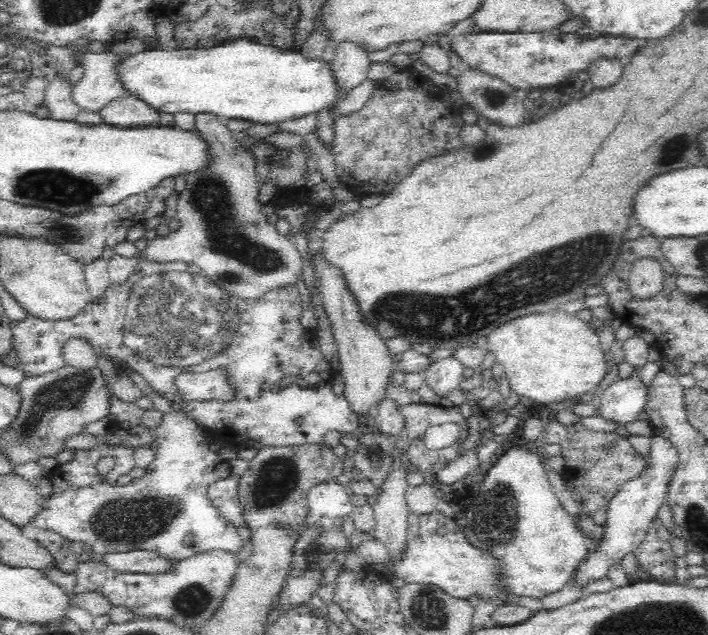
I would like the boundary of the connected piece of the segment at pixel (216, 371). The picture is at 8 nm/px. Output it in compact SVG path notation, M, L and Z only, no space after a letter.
M220 366L208 371L184 372L176 376L176 387L187 400L228 402L238 398L228 383L228 367Z

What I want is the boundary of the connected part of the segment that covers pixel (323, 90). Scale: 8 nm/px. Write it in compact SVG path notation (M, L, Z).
M241 38L205 49L176 49L172 51L150 48L138 54L123 54L112 70L120 88L149 104L158 112L208 113L234 120L252 120L260 124L275 124L294 120L328 106L334 96L334 77L331 63L321 59L306 59L298 49L264 46L252 39Z

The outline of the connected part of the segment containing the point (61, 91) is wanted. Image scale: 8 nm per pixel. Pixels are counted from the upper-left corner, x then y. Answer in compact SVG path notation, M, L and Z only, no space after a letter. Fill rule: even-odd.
M56 73L45 90L44 102L48 107L48 117L57 121L74 121L81 111L72 101L72 84L68 76Z

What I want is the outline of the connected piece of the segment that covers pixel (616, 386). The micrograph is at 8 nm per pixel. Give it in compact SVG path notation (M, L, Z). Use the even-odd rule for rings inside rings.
M638 369L631 376L614 382L604 390L604 394L600 394L600 398L594 401L596 409L596 417L609 422L618 422L619 426L624 428L626 424L630 424L638 420L641 412L644 411L647 402L647 386L641 380Z

